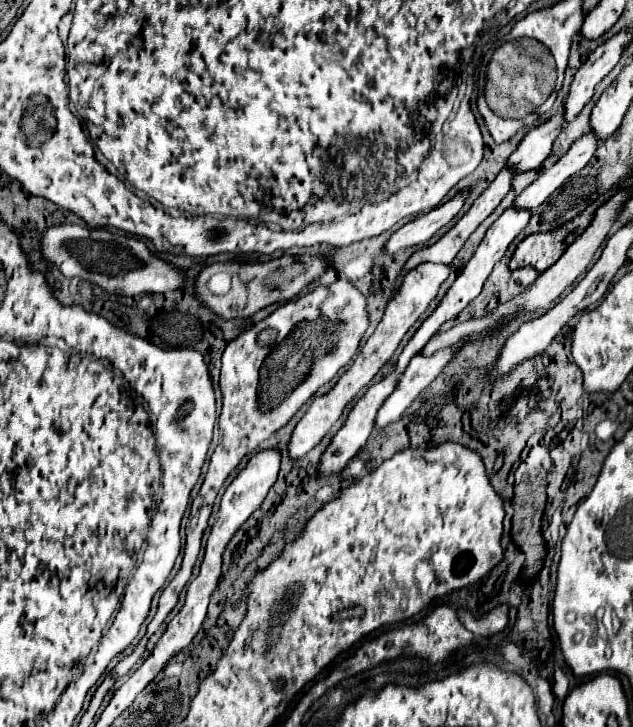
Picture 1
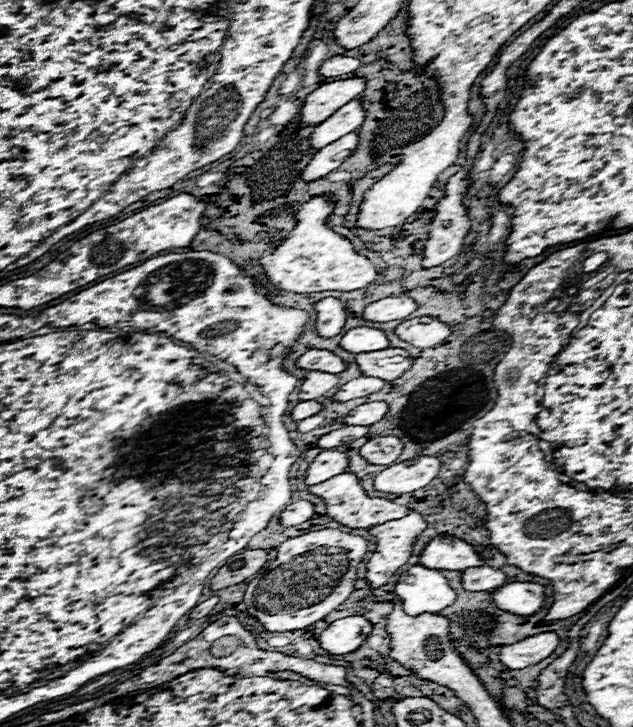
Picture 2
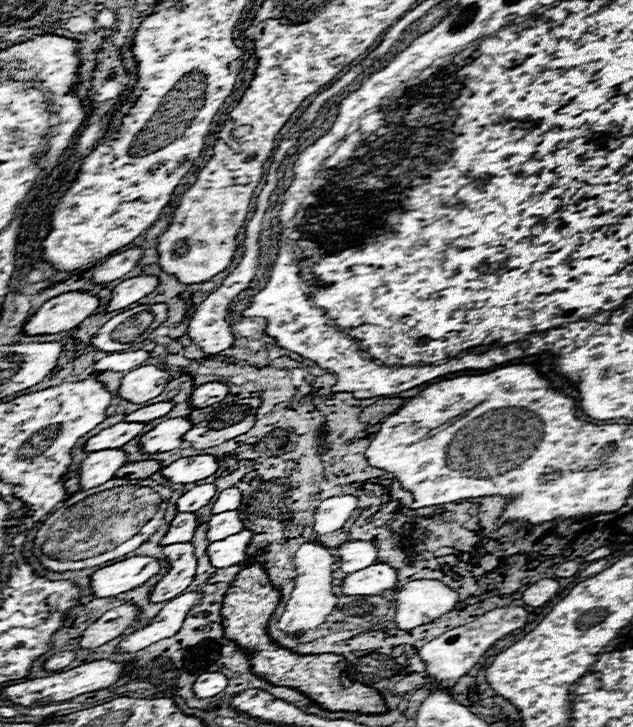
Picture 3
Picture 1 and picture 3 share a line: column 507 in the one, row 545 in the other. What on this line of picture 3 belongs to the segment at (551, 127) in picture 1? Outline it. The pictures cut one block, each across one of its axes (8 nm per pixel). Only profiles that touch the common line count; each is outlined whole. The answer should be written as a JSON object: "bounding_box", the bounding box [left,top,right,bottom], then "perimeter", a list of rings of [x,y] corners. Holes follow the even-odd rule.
{"bounding_box":[160,512,198,546],"perimeter":[[[194,512],[176,514],[176,518],[170,522],[168,534],[162,538],[160,544],[168,546],[168,544],[174,544],[174,542],[180,542],[180,540],[192,540],[196,526],[198,526],[198,518],[196,518]]]}

